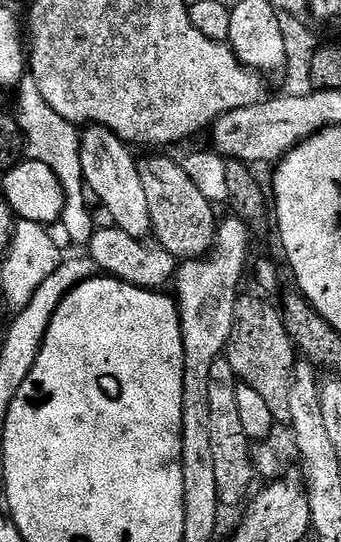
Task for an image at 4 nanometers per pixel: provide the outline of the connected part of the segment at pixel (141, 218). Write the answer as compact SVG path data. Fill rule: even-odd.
M91 124L80 134L80 160L85 184L94 190L99 204L108 211L115 228L130 236L147 238L151 234L149 201L142 186L139 162L133 157L129 144L112 130Z

